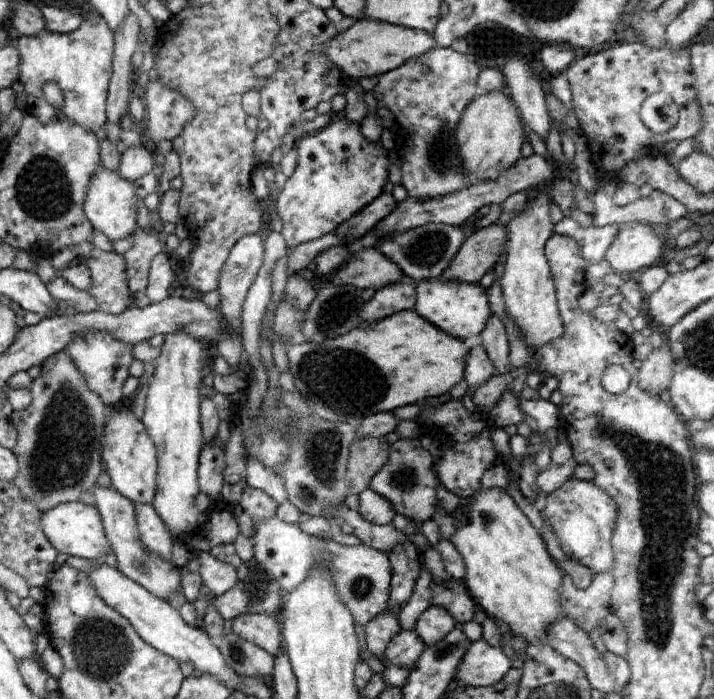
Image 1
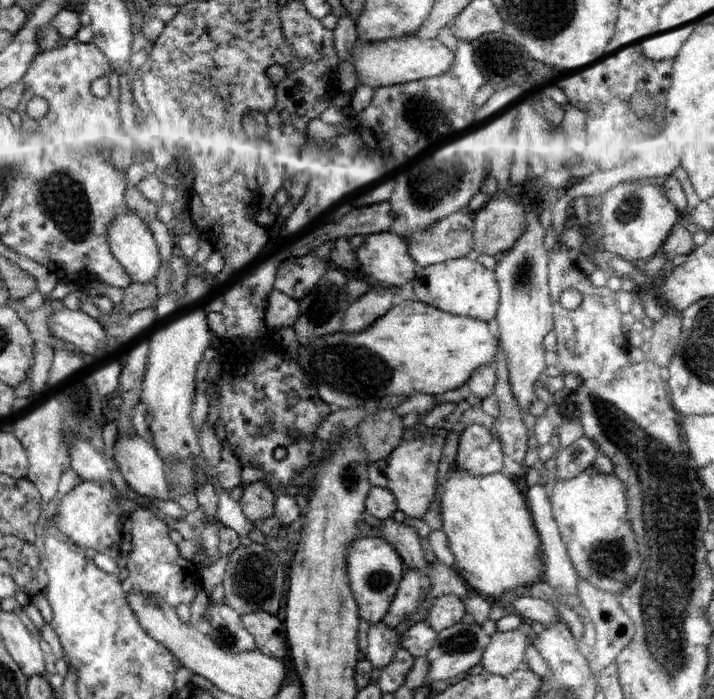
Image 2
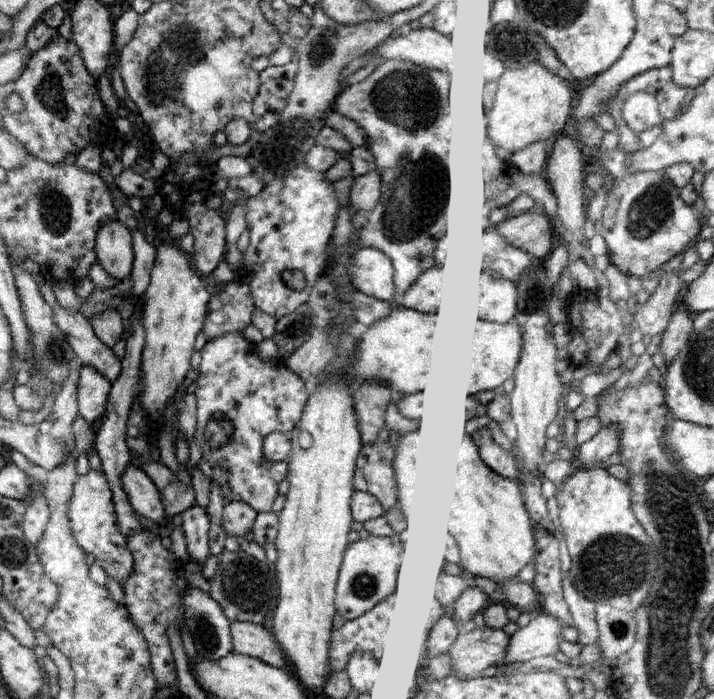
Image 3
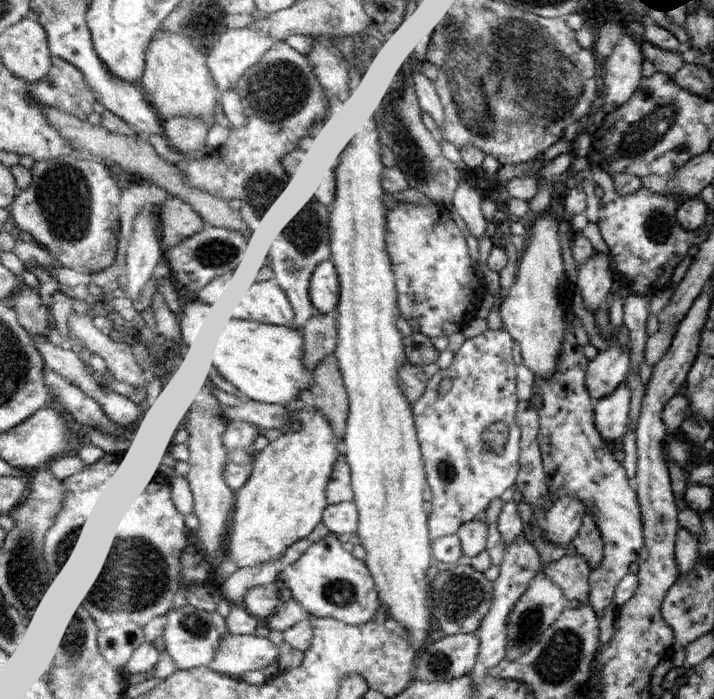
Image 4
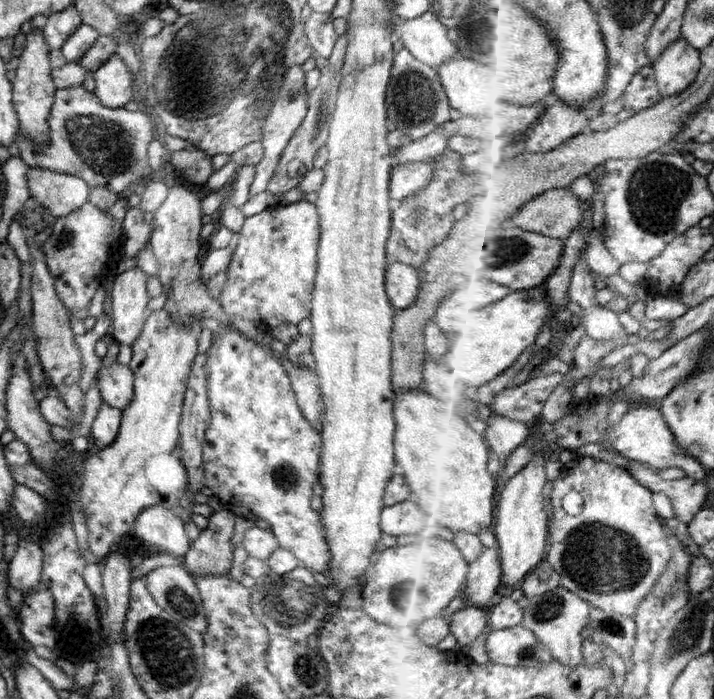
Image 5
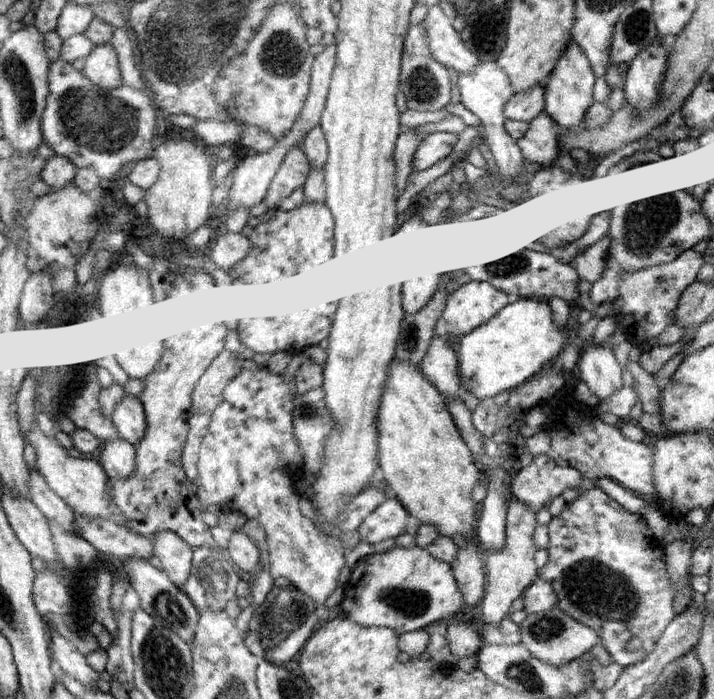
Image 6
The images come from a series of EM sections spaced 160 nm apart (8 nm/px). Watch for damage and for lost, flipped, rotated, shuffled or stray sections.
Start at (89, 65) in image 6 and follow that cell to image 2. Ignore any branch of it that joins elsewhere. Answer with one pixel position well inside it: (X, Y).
(112, 29)

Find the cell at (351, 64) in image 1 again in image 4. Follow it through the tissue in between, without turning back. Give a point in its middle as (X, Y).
(239, 50)

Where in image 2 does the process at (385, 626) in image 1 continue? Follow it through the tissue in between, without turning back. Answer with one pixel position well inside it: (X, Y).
(383, 640)

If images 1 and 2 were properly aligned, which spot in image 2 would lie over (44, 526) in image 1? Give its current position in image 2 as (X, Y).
(45, 516)

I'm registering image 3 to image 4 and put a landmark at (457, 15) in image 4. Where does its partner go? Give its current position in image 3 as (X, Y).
(240, 5)

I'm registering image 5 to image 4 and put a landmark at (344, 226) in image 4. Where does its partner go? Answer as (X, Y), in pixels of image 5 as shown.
(368, 219)

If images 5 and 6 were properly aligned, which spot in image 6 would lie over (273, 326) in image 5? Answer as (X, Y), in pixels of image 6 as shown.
(290, 345)

